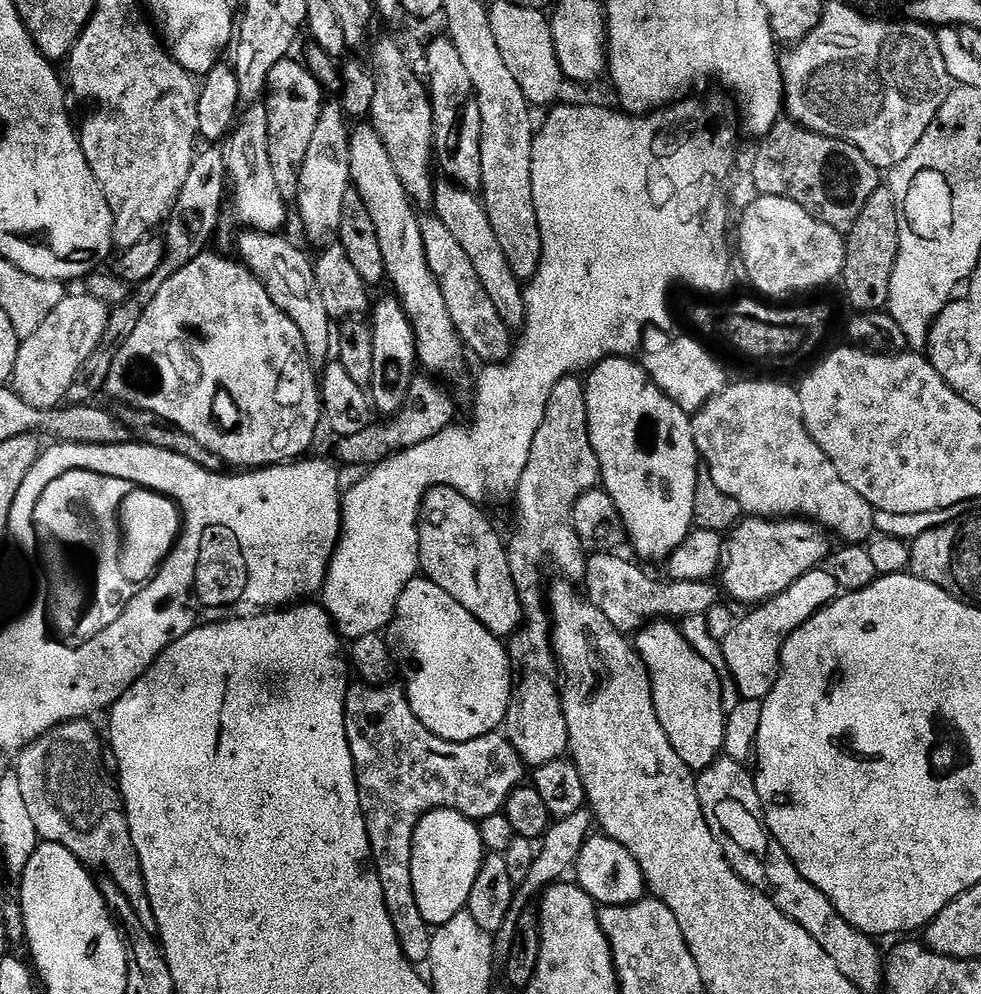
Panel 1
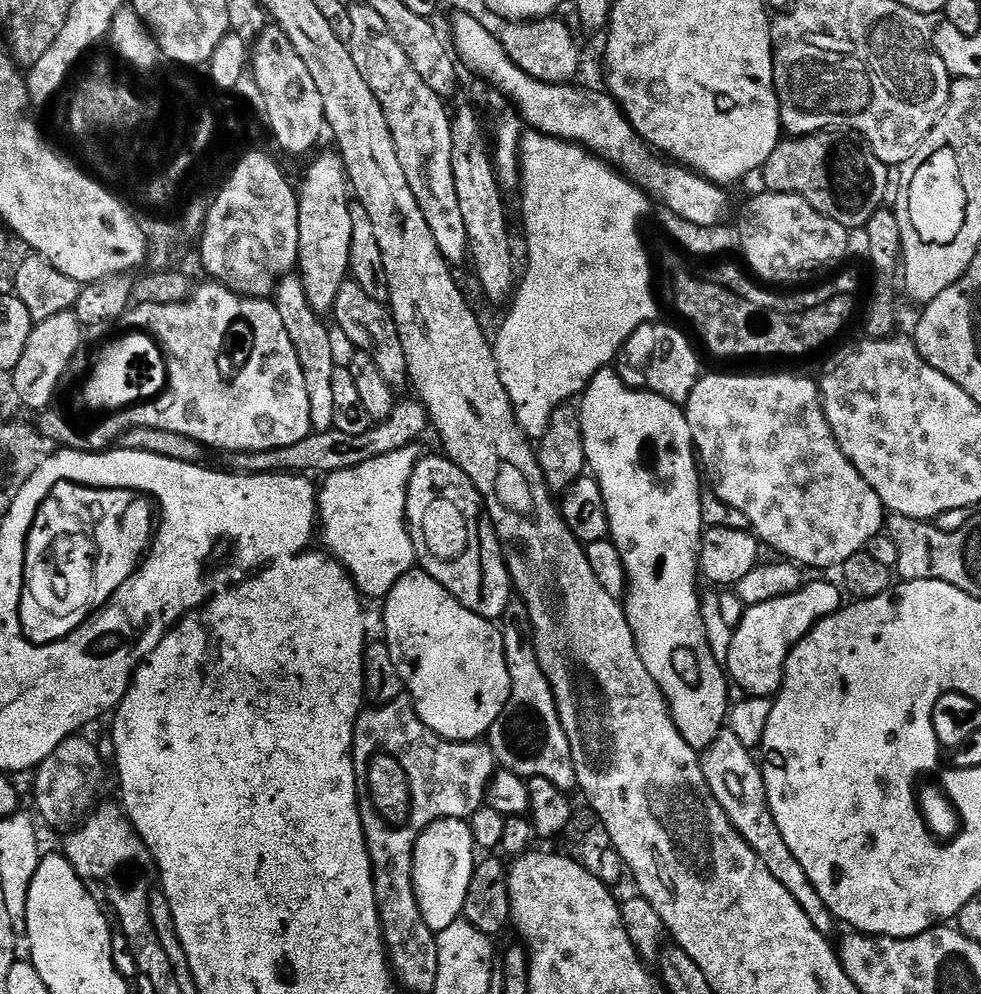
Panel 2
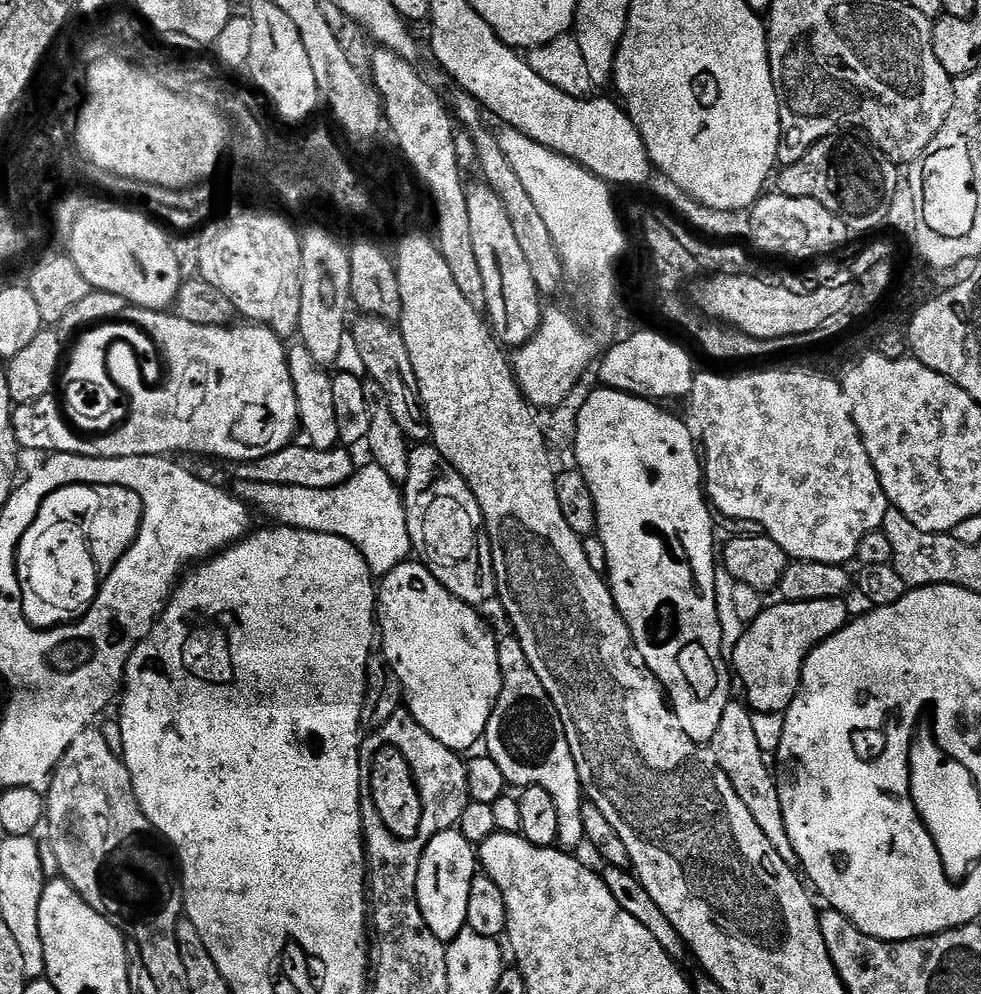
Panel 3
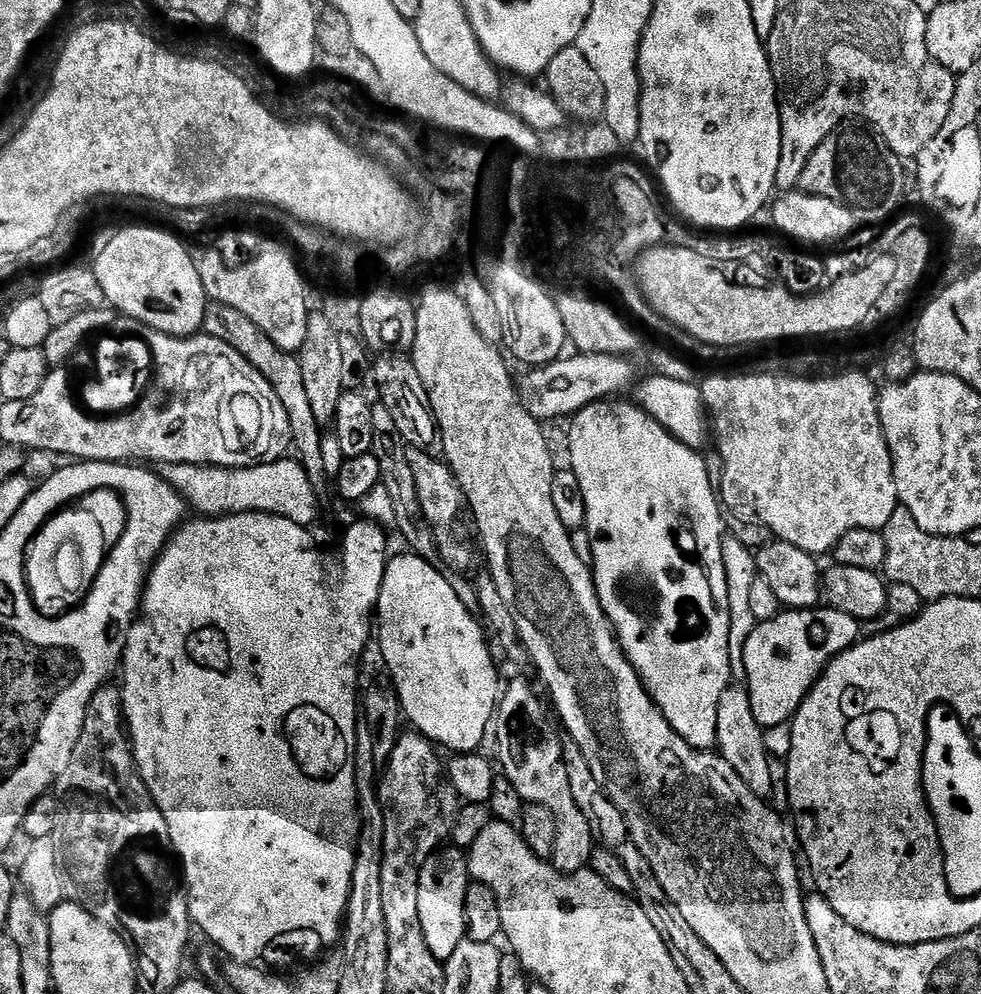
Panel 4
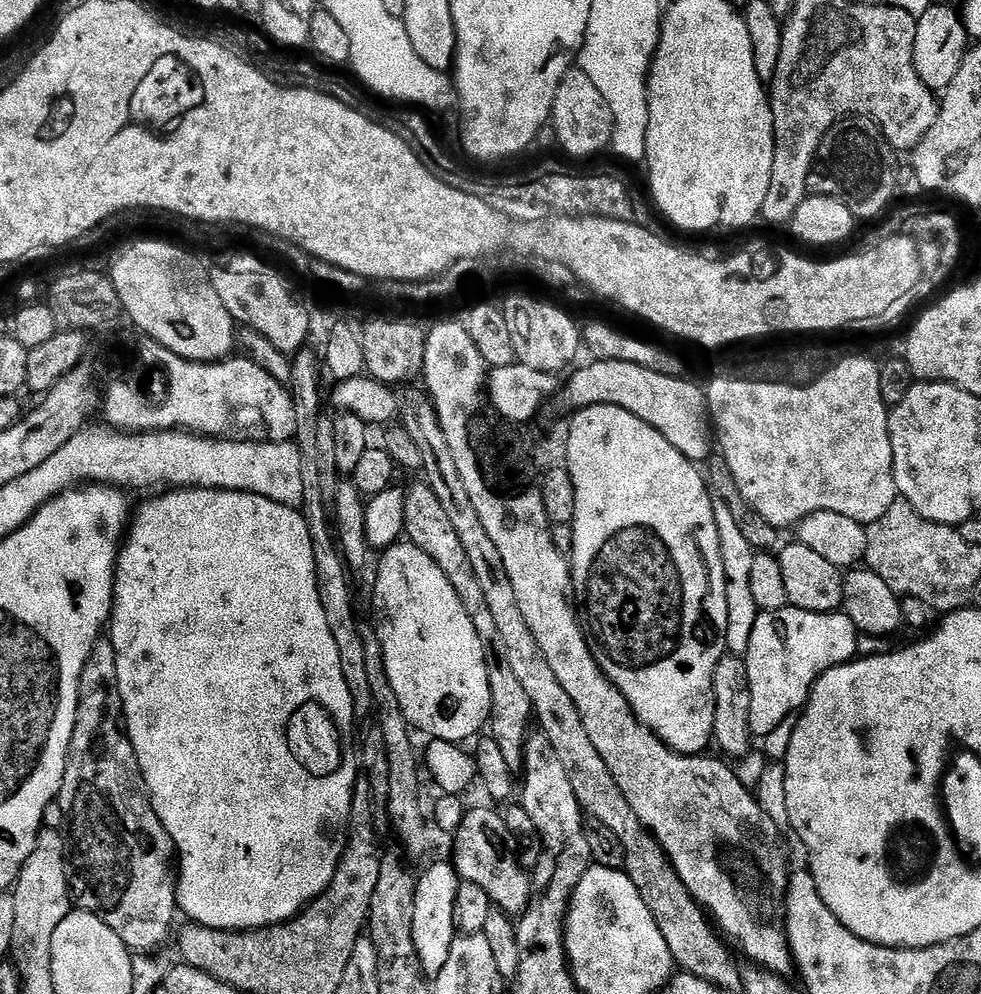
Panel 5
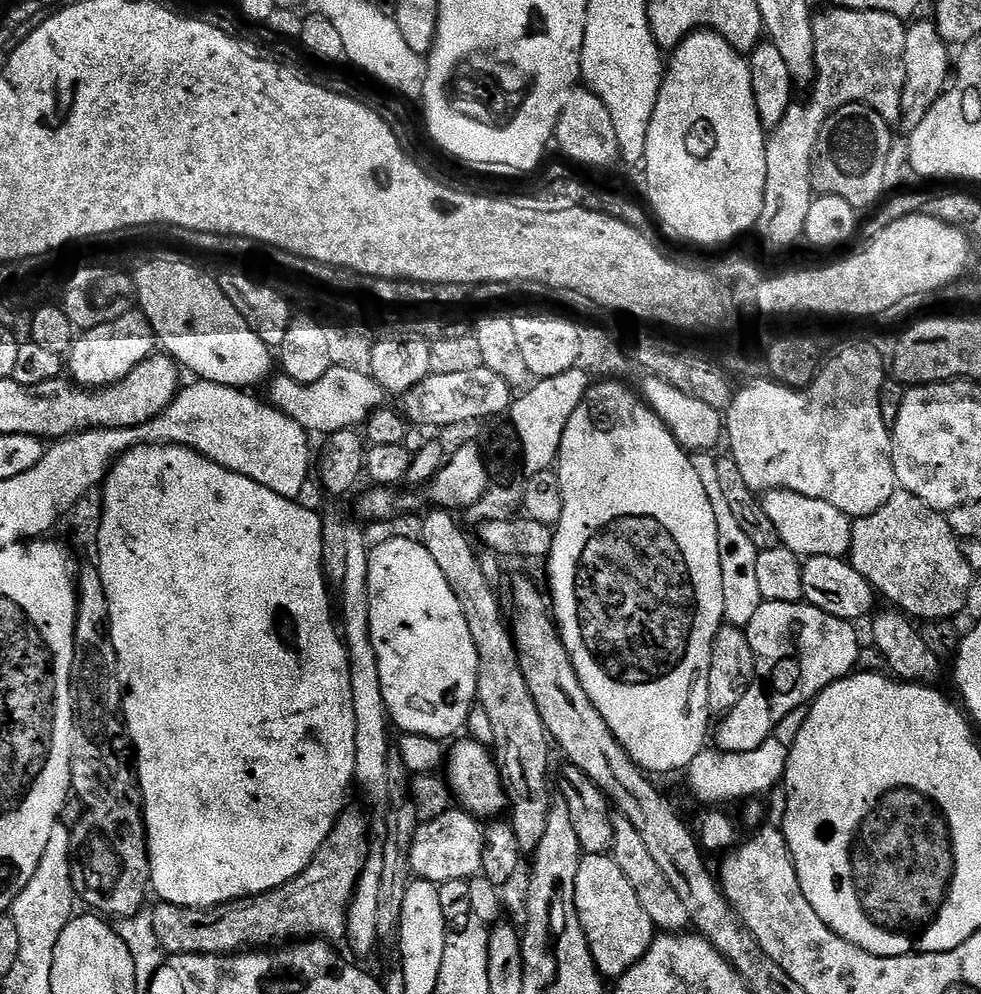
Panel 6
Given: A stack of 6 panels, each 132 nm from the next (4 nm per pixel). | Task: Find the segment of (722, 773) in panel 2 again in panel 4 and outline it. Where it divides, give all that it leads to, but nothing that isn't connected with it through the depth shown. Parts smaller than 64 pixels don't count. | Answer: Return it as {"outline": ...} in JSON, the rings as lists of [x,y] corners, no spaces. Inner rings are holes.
{"outline":[[[733,682],[726,690],[722,690],[722,698],[718,698],[718,720],[716,748],[718,755],[731,766],[734,774],[746,782],[746,786],[755,796],[767,797],[772,788],[772,765],[769,752],[764,745],[765,729],[754,718],[754,710],[750,710],[750,694],[743,683]]]}

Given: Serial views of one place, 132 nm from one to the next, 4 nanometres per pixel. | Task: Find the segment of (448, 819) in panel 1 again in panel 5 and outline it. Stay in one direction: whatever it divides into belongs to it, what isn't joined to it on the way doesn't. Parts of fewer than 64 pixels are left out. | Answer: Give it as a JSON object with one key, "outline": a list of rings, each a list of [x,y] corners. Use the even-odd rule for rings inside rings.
{"outline":[[[432,862],[416,880],[416,897],[412,899],[412,929],[414,930],[414,946],[418,950],[420,965],[425,977],[435,978],[446,966],[450,958],[452,944],[458,935],[454,926],[454,898],[458,894],[458,886],[462,883],[451,863]]]}

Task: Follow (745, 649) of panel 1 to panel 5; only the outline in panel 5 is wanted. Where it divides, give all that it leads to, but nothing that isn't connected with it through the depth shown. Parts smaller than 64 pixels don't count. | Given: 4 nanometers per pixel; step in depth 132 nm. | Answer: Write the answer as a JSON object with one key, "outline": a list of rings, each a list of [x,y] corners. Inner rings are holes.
{"outline":[[[789,606],[773,612],[760,612],[754,622],[754,634],[750,634],[750,646],[742,657],[750,678],[750,730],[753,737],[767,736],[783,720],[799,713],[807,704],[816,679],[826,670],[847,664],[857,655],[856,639],[858,633],[854,622],[840,610],[811,612]]]}

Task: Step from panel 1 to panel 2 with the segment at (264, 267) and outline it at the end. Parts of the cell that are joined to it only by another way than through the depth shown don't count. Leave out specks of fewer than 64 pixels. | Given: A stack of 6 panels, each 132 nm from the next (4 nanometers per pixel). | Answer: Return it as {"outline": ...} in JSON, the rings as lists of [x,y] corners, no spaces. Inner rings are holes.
{"outline":[[[293,274],[285,276],[275,290],[274,303],[278,314],[282,314],[282,322],[286,326],[286,334],[290,334],[290,342],[298,350],[298,362],[302,362],[302,374],[306,378],[306,398],[310,398],[310,422],[314,432],[330,432],[334,429],[334,370],[338,367],[336,348],[332,345],[332,336],[323,324],[321,313],[310,306],[310,298],[306,298],[303,279]]]}

